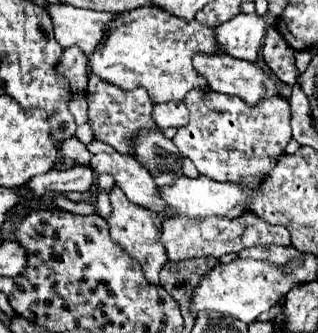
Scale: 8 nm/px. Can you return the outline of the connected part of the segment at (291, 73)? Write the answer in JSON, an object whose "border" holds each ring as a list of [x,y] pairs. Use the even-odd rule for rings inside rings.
{"border":[[[268,28],[264,46],[262,46],[262,56],[274,76],[282,80],[288,86],[294,86],[298,80],[298,68],[294,64],[294,50],[284,42],[284,38],[278,34],[278,30]]]}

